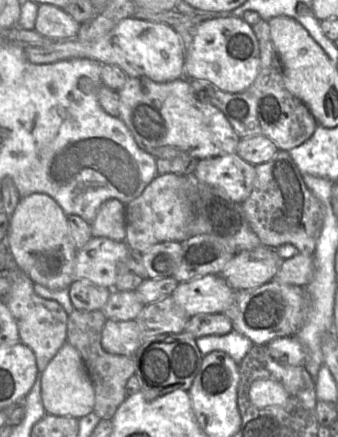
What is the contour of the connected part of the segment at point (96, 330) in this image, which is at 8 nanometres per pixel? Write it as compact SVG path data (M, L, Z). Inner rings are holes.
M78 310L68 316L66 341L75 347L88 370L94 387L94 412L101 419L112 419L118 407L126 399L125 387L134 374L134 360L131 356L116 355L105 351L101 344L101 334L106 317L102 310Z

